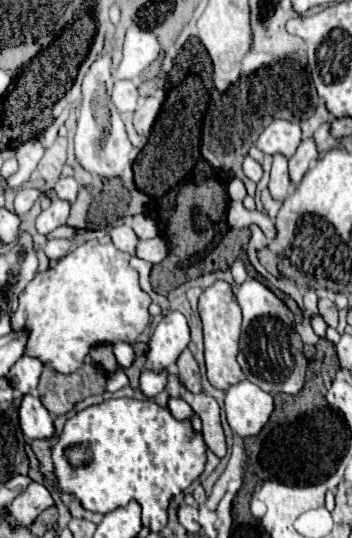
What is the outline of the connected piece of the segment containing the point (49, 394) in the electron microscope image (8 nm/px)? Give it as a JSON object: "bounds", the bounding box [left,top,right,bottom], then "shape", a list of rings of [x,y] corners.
{"bounds":[38,362,106,416],"shape":[[[92,362],[82,364],[72,374],[60,374],[54,368],[46,366],[42,372],[42,380],[38,384],[40,400],[46,410],[54,416],[62,416],[74,408],[80,400],[90,394],[104,394],[106,390],[106,374]]]}

